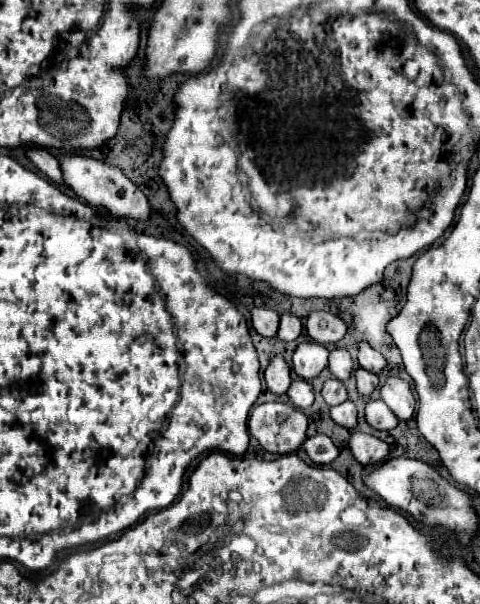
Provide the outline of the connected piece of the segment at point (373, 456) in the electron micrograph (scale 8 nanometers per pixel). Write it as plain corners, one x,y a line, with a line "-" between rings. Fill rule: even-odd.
353,430
347,444
349,444
353,458
361,464
377,464
377,462
387,460
387,456
389,456
389,446
371,434

